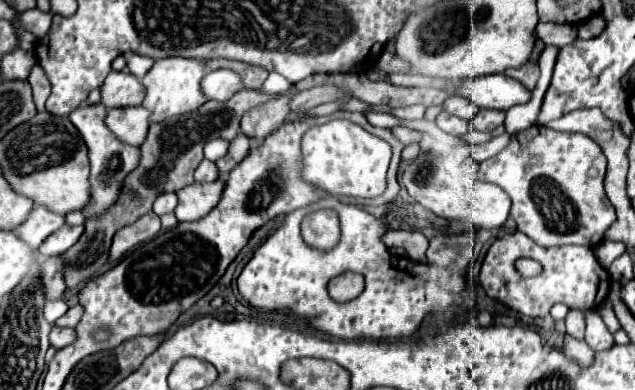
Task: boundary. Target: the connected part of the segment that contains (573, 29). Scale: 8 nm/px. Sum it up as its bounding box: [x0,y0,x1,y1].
[536,23,578,49]

